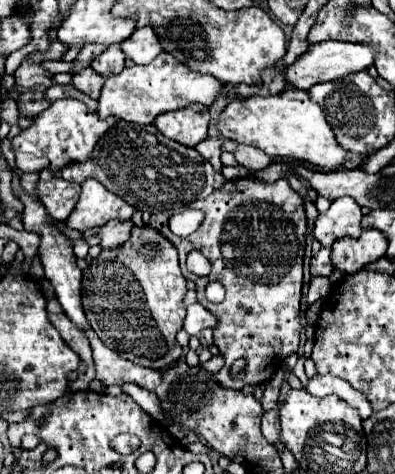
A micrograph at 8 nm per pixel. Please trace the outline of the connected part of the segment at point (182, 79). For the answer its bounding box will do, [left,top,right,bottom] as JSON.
[98,53,222,123]

